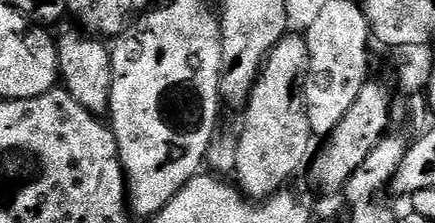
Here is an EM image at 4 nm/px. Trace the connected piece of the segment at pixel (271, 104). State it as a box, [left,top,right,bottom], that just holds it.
[234,33,312,200]

